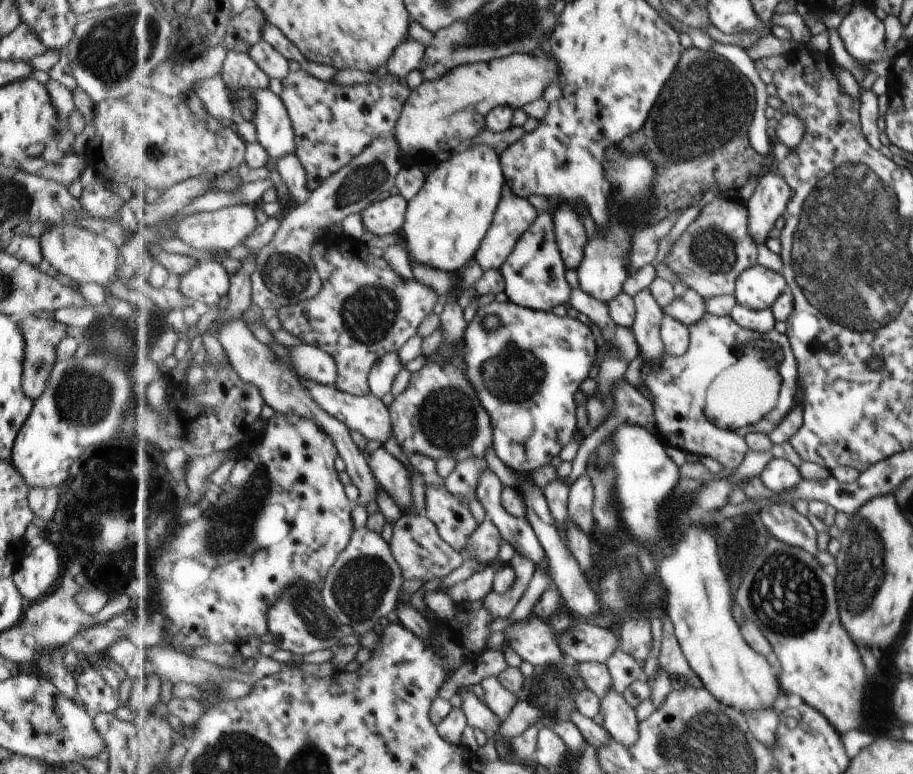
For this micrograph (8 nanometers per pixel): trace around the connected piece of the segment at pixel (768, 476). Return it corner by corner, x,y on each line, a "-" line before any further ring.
773,458
761,472
761,478
765,486
776,494
795,488
802,480
801,470
783,458

